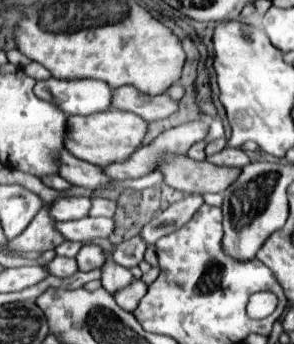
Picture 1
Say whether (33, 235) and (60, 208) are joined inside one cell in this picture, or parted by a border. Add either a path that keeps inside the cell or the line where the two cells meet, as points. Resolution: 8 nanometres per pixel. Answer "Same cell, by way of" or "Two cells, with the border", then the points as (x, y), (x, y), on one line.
Two cells, with the border (48, 204), (49, 215), (56, 222)

